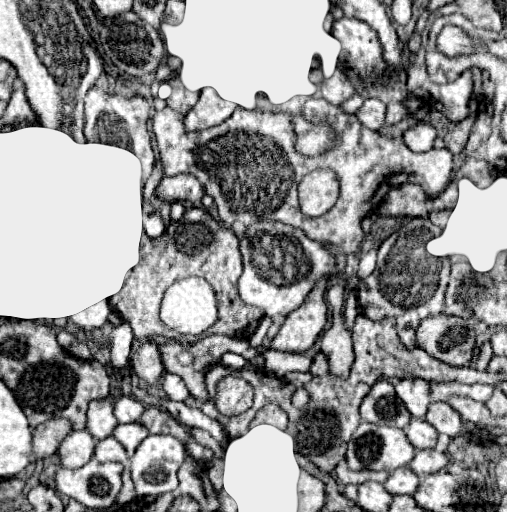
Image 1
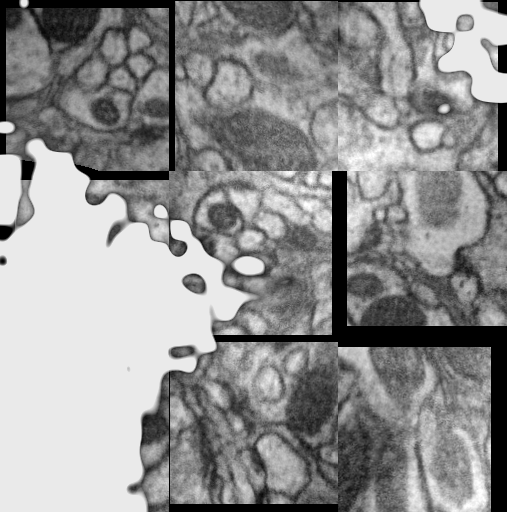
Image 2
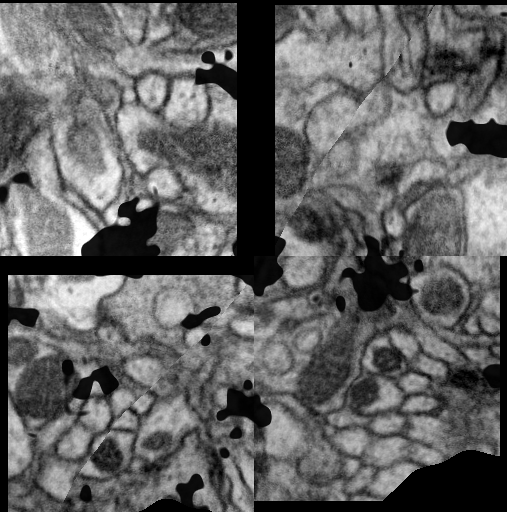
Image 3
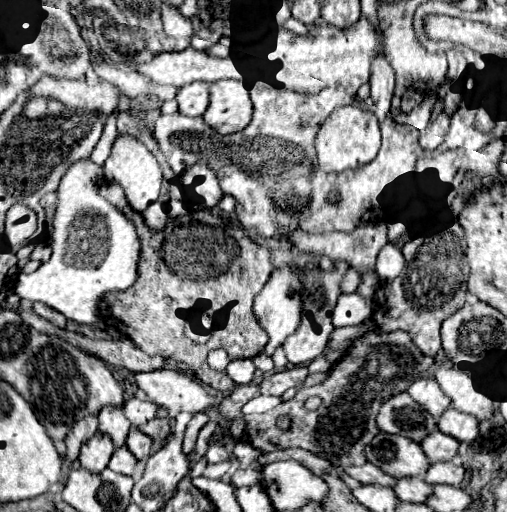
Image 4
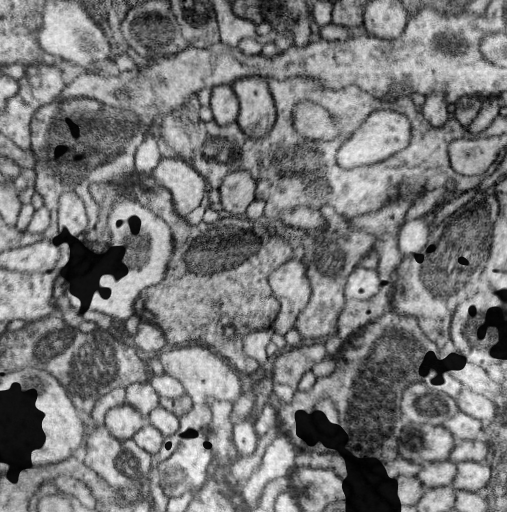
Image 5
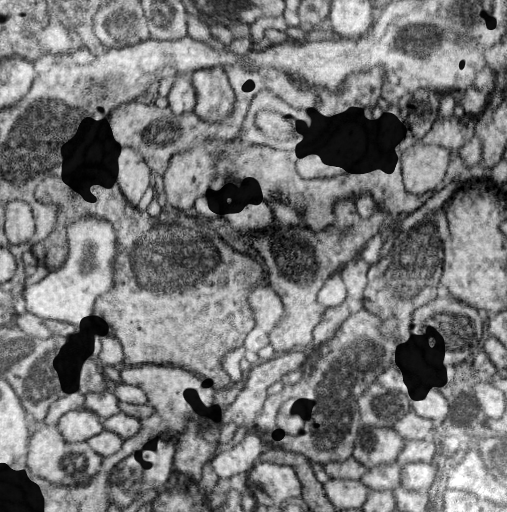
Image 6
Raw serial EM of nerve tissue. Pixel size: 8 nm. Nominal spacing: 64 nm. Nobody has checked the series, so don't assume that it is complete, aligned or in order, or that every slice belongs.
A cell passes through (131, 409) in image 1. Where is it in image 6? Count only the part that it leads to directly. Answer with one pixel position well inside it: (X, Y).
(126, 393)

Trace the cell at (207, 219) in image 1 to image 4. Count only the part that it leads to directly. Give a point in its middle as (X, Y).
(215, 271)

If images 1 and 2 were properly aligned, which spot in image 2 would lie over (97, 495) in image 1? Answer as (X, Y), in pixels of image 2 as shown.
(105, 120)

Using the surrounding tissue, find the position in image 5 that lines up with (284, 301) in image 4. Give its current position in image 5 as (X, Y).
(298, 272)

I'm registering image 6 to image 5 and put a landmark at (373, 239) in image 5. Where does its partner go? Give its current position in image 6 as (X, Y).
(338, 249)

